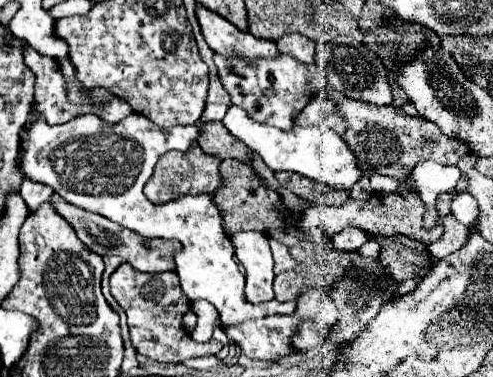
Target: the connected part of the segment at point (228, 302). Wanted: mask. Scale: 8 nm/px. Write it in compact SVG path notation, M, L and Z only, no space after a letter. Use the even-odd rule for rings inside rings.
M34 109L34 111L30 111L28 129L24 129L20 133L18 163L20 163L20 171L26 179L42 181L44 185L50 185L70 205L104 215L110 221L120 223L122 227L128 227L148 239L160 237L160 239L180 241L182 251L174 255L174 261L176 261L176 273L180 277L182 291L186 293L186 297L190 301L198 301L198 299L210 301L218 309L220 321L224 327L234 325L234 323L242 323L246 319L256 319L262 315L266 317L266 315L274 315L274 313L292 313L294 301L288 301L288 303L268 301L262 305L252 305L252 303L244 301L244 275L240 273L240 269L234 263L234 245L230 243L230 235L226 235L226 231L222 227L222 213L220 213L218 205L214 203L214 195L210 195L210 193L178 195L176 199L172 199L168 203L156 205L142 193L146 181L150 179L150 173L154 171L158 157L168 153L170 149L190 151L190 147L194 143L198 143L198 137L200 137L198 125L172 127L172 129L162 131L162 127L154 127L154 123L150 123L150 119L136 115L136 113L128 115L126 119L122 119L120 123L114 123L114 125L102 123L102 119L98 119L96 115L78 115L68 123L52 127Z

